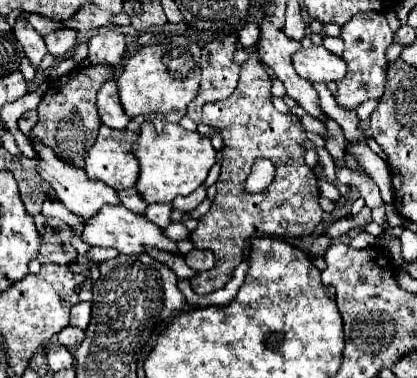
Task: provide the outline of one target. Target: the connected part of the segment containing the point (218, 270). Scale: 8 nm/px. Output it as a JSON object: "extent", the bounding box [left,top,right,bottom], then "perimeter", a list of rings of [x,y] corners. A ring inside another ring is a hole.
{"extent":[190,52,324,296],"perimeter":[[[250,52],[248,60],[240,68],[240,80],[232,96],[224,102],[212,102],[202,110],[202,122],[220,132],[224,148],[222,172],[216,182],[218,194],[208,214],[204,214],[198,220],[196,230],[190,232],[190,240],[196,248],[208,248],[216,256],[212,270],[196,272],[190,280],[192,290],[200,296],[220,290],[232,278],[234,268],[242,262],[246,244],[254,236],[302,238],[314,232],[324,214],[318,204],[318,178],[304,162],[306,150],[302,148],[302,142],[306,136],[298,116],[282,114],[272,106],[272,80],[256,52]],[[256,158],[268,158],[276,166],[276,176],[260,194],[246,194],[244,182]]]}

